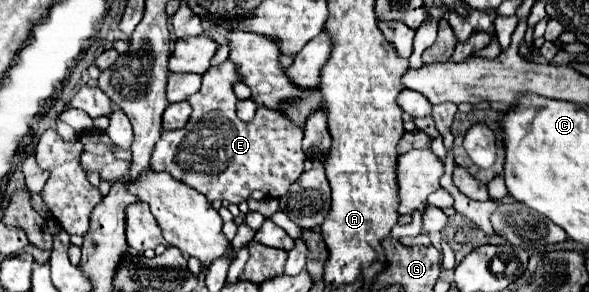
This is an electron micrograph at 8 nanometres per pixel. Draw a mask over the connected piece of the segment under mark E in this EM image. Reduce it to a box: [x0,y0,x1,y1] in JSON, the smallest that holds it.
[152,60,306,204]

